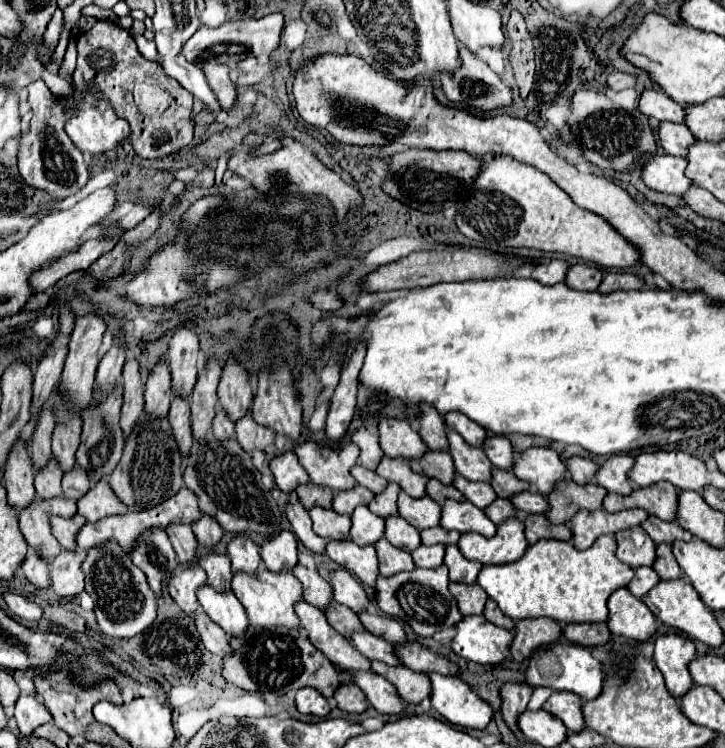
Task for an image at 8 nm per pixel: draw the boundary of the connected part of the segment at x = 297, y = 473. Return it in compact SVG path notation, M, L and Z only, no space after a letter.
M283 452L279 456L275 456L269 462L269 468L275 476L275 484L279 490L283 492L293 492L299 484L307 484L309 476L305 472L305 468L299 464L297 456L293 452Z

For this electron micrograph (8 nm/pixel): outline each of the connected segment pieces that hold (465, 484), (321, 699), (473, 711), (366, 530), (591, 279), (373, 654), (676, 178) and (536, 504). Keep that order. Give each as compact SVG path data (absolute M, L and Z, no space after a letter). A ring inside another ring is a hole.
M455 474L455 478L453 478L453 486L469 502L473 502L477 508L485 508L485 506L489 506L497 498L493 488L491 488L491 484L487 484L487 482L471 482L471 480L467 480L467 478L459 476L459 474Z
M315 688L297 690L295 702L297 702L297 710L301 714L311 714L311 716L319 716L319 718L325 718L329 714L329 700L325 696L321 696Z
M427 674L431 680L431 706L455 726L485 730L493 718L493 708L481 700L469 684L457 676Z
M359 506L351 514L349 538L355 544L359 546L375 544L379 538L383 538L383 530L385 530L385 520L381 516L375 516L367 506Z
M575 264L569 268L565 284L575 290L597 290L603 280L603 270L589 264Z
M367 630L353 632L353 636L349 636L349 642L355 644L355 648L369 660L381 660L391 666L401 664L393 652L393 646L387 644L387 640L383 640L381 636L373 636Z
M653 154L641 166L641 178L649 188L657 192L683 196L687 188L693 184L685 176L685 166L687 166L685 158L669 154Z
M521 492L519 496L511 496L509 502L525 514L543 514L547 510L547 500L537 492Z

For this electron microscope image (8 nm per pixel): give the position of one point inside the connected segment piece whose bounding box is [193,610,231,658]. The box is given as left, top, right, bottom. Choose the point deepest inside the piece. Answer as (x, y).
(213, 638)

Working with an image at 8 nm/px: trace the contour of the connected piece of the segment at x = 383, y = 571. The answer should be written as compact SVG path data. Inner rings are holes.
M385 538L379 540L379 544L375 544L375 550L377 550L377 558L379 558L379 574L381 576L393 576L395 572L415 568L411 554L391 546Z

